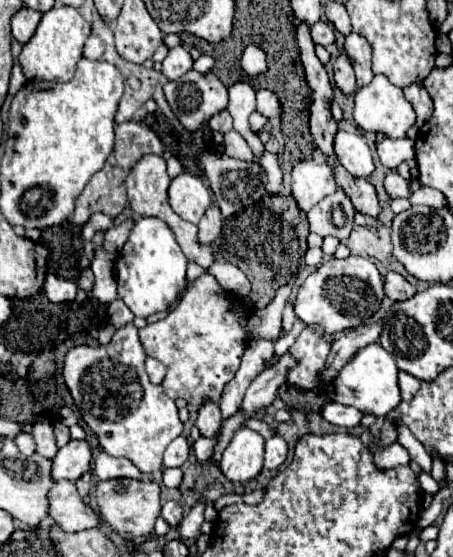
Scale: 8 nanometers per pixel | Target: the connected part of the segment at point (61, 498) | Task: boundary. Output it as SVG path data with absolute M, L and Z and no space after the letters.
M67 480L55 482L47 494L47 502L49 518L63 532L77 532L99 526L99 516L87 504L83 504L75 490L75 482Z

